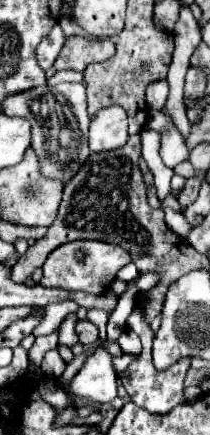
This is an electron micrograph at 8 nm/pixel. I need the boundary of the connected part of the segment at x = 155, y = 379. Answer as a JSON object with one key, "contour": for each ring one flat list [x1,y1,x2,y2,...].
{"contour":[[137,300,137,304,135,304,131,316,127,318,127,328,133,330,133,332,143,340,143,352,141,352,141,358,135,358,135,360,127,366,127,370,119,374,119,380,123,382,127,394,131,396,131,400,133,400,137,406,145,408,145,410,151,412,151,414,169,414,169,410,173,410,175,406,187,402,187,400,185,400,185,394,183,394,183,378,185,378,185,374,187,374,187,370,189,370,193,358,191,358,191,356,185,356,185,358,181,358,179,362,175,362,171,368,167,368,167,370,157,370,157,368,153,366,151,346,153,346,155,334,153,334,149,322,145,322,145,316,141,314,141,302,139,302,139,300]]}

